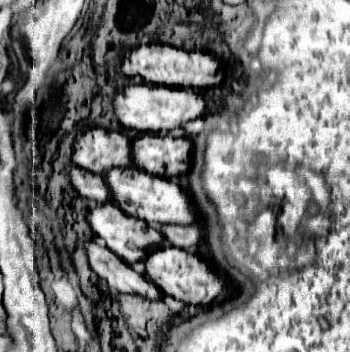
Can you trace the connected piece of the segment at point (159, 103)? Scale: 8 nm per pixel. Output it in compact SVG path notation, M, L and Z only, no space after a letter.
M129 84L123 88L123 92L119 92L113 98L113 112L123 128L131 128L137 132L161 132L161 130L171 132L189 120L201 118L207 112L207 102L201 94L183 88Z

